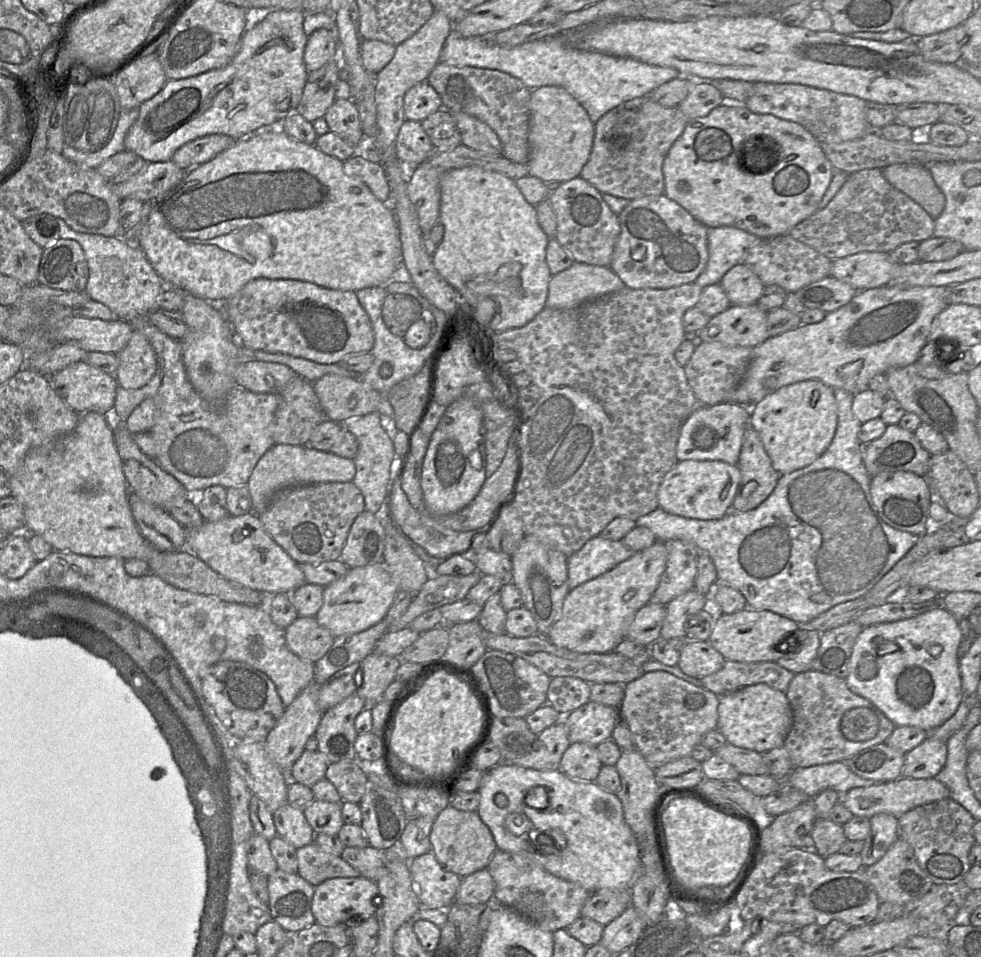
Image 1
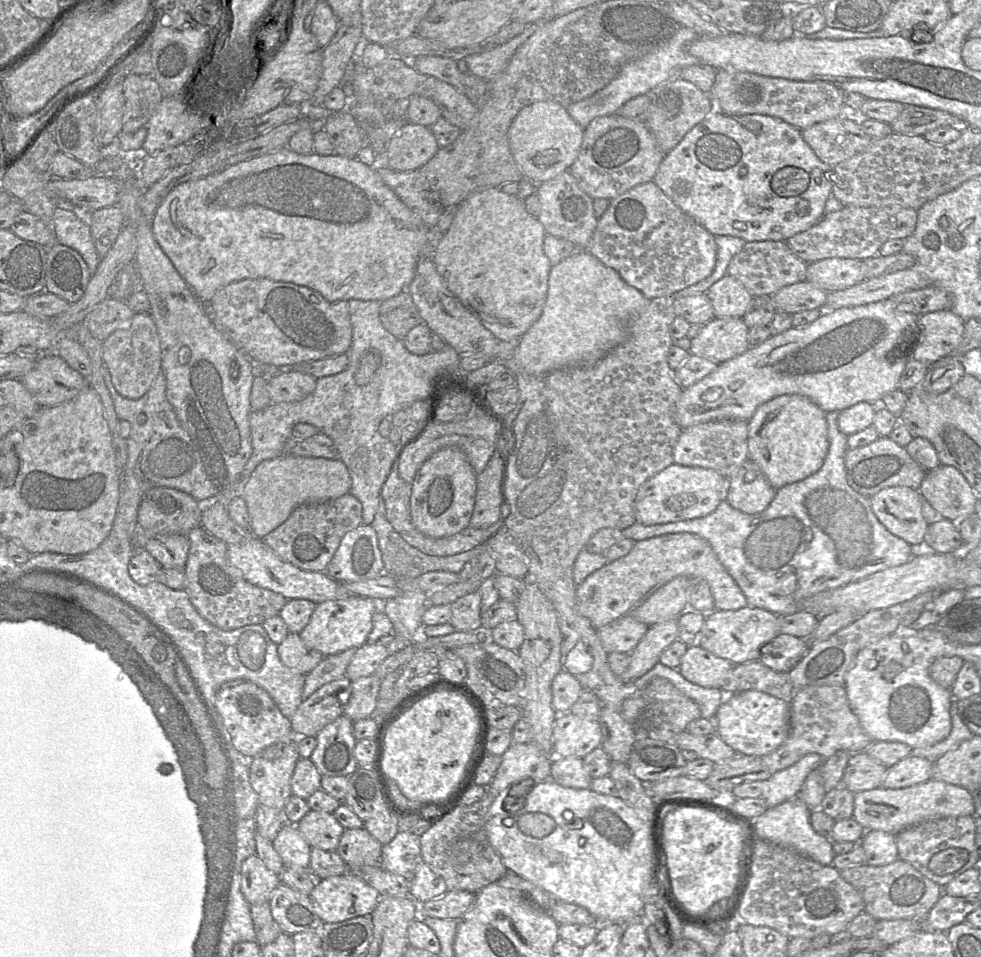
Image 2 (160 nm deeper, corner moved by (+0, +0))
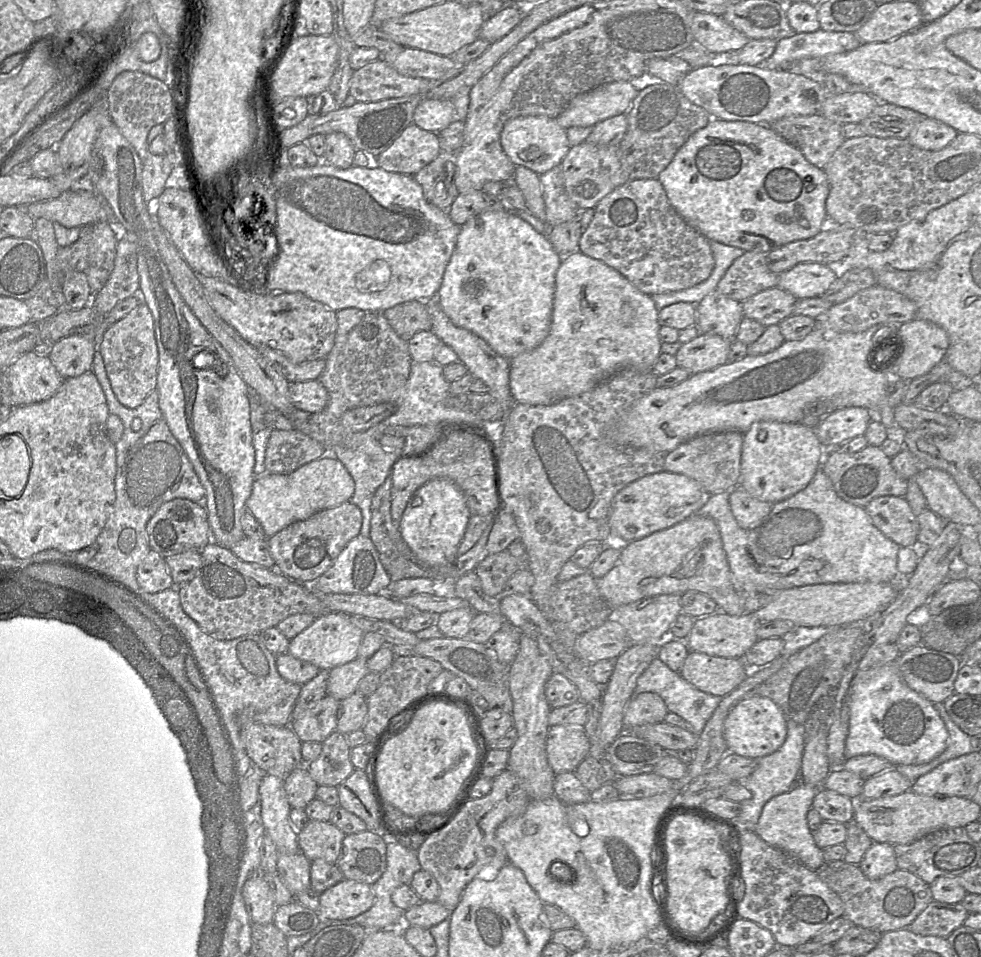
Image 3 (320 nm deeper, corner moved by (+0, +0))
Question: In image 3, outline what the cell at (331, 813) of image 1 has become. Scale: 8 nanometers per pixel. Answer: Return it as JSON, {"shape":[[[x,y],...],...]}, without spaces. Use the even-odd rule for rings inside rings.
{"shape":[[[310,819],[308,824],[298,831],[298,847],[309,861],[322,860],[327,863],[336,863],[346,834],[331,821]]]}

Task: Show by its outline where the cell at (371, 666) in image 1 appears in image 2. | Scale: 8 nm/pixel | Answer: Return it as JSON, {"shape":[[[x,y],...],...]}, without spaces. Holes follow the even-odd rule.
{"shape":[[[375,674],[352,681],[351,692],[343,702],[343,714],[353,722],[372,717],[382,679]]]}

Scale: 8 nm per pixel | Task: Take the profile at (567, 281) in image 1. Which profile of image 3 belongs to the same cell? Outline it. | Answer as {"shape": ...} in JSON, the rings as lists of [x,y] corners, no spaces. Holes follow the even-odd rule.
{"shape":[[[575,251],[562,257],[555,277],[550,332],[536,348],[513,357],[510,362],[510,390],[516,403],[552,405],[592,390],[624,367],[653,371],[661,354],[660,324],[652,297],[637,289],[624,275],[603,261]]]}

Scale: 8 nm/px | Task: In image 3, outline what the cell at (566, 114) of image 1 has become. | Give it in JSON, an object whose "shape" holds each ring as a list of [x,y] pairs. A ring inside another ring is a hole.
{"shape":[[[520,116],[508,120],[503,126],[500,142],[516,167],[524,166],[538,175],[559,166],[570,149],[566,129],[546,116]]]}

